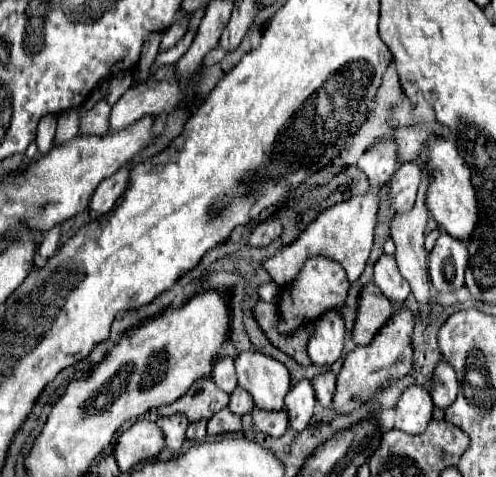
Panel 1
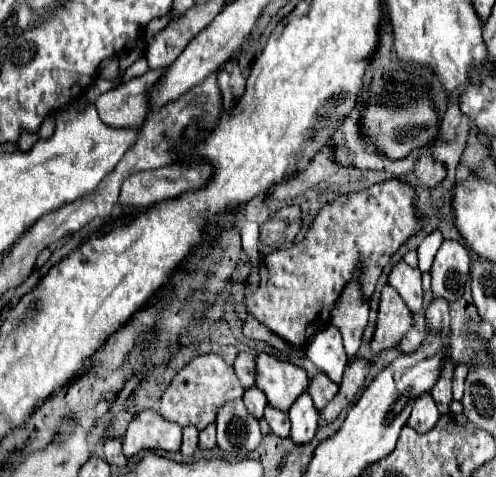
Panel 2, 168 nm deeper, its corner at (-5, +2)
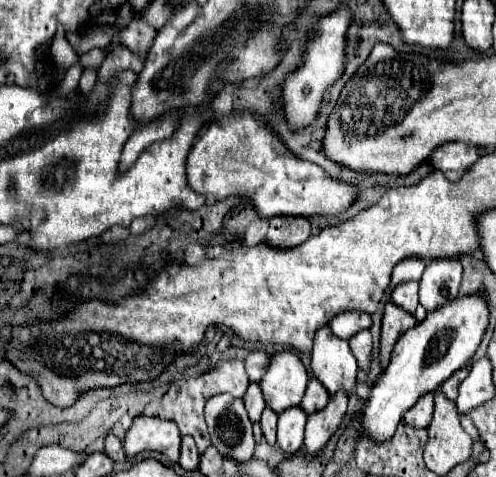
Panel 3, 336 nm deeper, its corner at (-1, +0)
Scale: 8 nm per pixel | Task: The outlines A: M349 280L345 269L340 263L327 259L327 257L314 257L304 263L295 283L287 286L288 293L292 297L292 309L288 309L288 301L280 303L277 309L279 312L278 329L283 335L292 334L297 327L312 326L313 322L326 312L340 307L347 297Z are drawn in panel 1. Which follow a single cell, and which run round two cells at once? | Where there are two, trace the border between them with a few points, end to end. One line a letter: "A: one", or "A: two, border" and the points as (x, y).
A: one

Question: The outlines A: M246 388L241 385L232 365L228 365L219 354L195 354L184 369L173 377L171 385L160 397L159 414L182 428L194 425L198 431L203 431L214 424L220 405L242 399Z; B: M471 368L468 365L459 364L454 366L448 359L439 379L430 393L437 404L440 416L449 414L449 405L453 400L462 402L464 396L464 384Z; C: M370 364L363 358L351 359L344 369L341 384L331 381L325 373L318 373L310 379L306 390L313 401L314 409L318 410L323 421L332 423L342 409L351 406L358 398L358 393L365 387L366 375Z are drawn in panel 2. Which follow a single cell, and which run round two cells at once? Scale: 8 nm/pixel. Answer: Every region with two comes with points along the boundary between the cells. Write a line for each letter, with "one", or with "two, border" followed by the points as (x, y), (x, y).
A: one
B: two, border (454, 366), (451, 376), (453, 399)
C: two, border (338, 384), (337, 391), (332, 399), (318, 410)

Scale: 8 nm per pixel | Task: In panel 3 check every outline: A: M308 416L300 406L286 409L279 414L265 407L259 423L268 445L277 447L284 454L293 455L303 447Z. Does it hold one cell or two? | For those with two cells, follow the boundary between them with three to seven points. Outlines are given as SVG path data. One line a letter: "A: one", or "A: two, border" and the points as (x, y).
A: two, border (278, 414), (275, 435), (276, 446)

